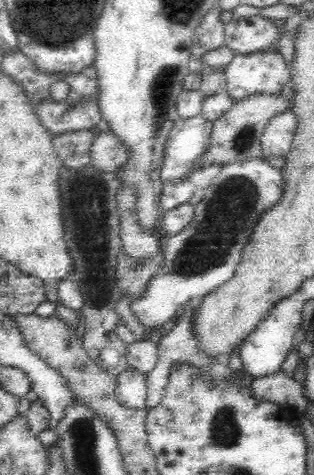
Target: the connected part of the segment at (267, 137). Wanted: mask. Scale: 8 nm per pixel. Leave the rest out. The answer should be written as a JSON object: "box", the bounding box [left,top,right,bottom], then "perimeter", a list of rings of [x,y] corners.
{"box":[260,109,296,157],"perimeter":[[[289,109],[281,116],[276,116],[261,136],[260,147],[263,149],[263,155],[286,157],[288,152],[291,152],[295,133],[296,119],[292,115],[292,110]]]}

